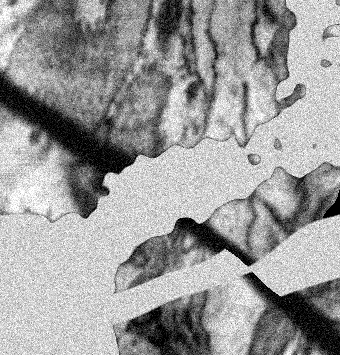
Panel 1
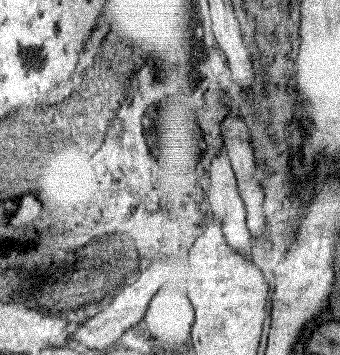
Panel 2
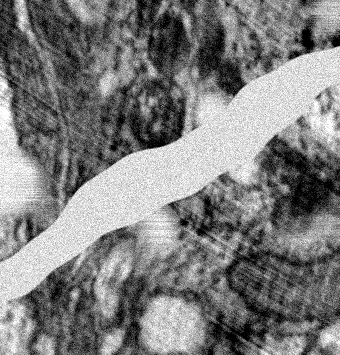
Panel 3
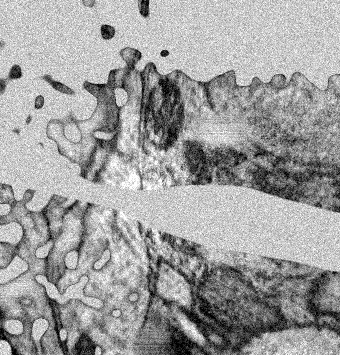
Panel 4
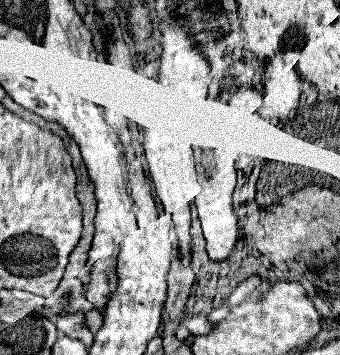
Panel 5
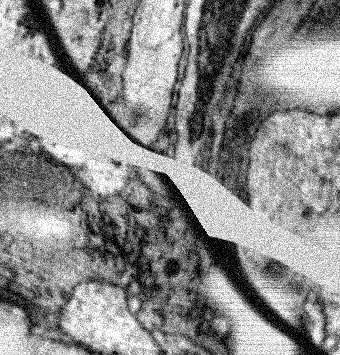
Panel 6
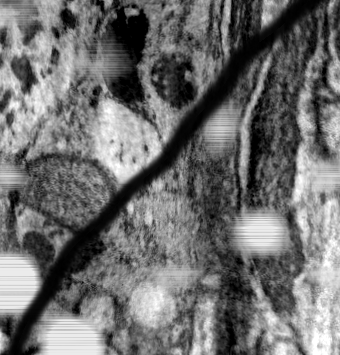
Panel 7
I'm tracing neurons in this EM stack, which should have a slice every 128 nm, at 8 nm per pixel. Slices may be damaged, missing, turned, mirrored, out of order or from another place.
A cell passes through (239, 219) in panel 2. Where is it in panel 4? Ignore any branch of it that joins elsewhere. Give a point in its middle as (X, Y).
(128, 132)

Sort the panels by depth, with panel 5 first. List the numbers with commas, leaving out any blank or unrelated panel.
5, 6, 7, 3, 2, 4, 1

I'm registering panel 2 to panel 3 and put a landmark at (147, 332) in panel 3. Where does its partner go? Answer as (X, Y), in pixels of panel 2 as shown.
(188, 323)

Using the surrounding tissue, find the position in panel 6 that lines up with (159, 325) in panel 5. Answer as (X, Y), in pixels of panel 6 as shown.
(218, 336)

